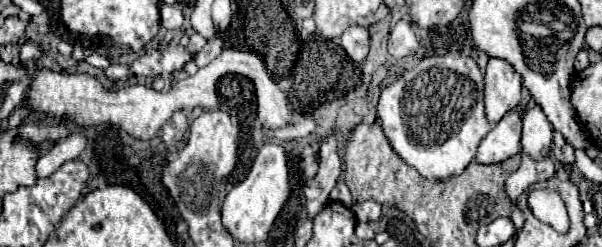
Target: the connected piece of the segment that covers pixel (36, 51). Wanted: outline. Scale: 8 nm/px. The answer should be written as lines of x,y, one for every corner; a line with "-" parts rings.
28,41
28,43
24,43
22,45
22,61
38,61
42,57
42,49
40,49
40,45
36,45
36,43
32,43
32,41

